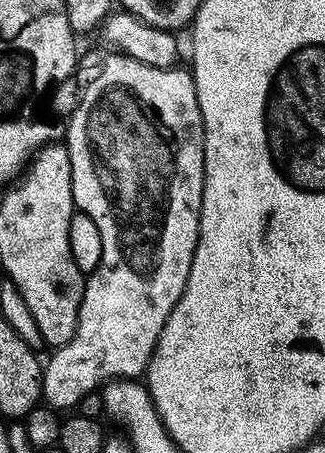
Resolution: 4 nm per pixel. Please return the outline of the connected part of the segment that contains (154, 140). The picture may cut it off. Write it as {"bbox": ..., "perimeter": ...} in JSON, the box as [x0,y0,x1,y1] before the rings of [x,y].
{"bbox":[43,52,204,412],"perimeter":[[[108,52],[100,62],[100,71],[88,82],[88,87],[80,94],[80,103],[72,110],[72,119],[66,126],[66,145],[72,169],[72,195],[76,201],[75,209],[79,213],[90,216],[102,236],[102,260],[98,260],[98,268],[87,275],[84,284],[84,295],[78,312],[76,334],[64,346],[55,347],[51,351],[52,359],[43,363],[44,393],[43,401],[56,412],[68,412],[79,407],[82,396],[99,391],[105,382],[118,378],[136,380],[148,369],[148,362],[156,347],[158,336],[162,336],[162,328],[182,292],[186,288],[186,280],[190,276],[190,268],[194,260],[196,245],[200,239],[200,209],[202,208],[202,192],[204,191],[204,121],[198,104],[198,92],[187,69],[175,71],[176,82],[168,82],[169,71],[150,64],[139,62],[129,55],[119,52]]]}

